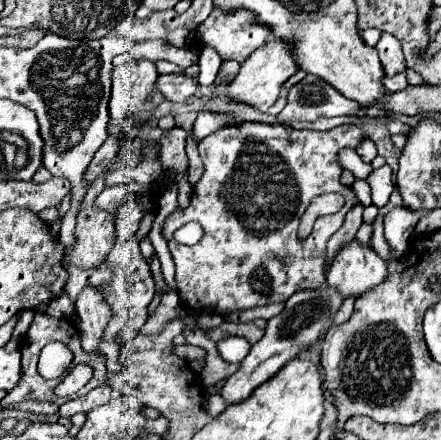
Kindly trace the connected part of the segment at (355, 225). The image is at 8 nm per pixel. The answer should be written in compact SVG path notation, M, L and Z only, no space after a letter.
M358 204L354 206L348 214L346 214L346 220L342 224L342 228L328 240L328 252L326 252L326 268L330 268L332 264L332 256L336 256L336 248L342 248L348 240L354 240L360 224L362 224L362 210L364 206Z

